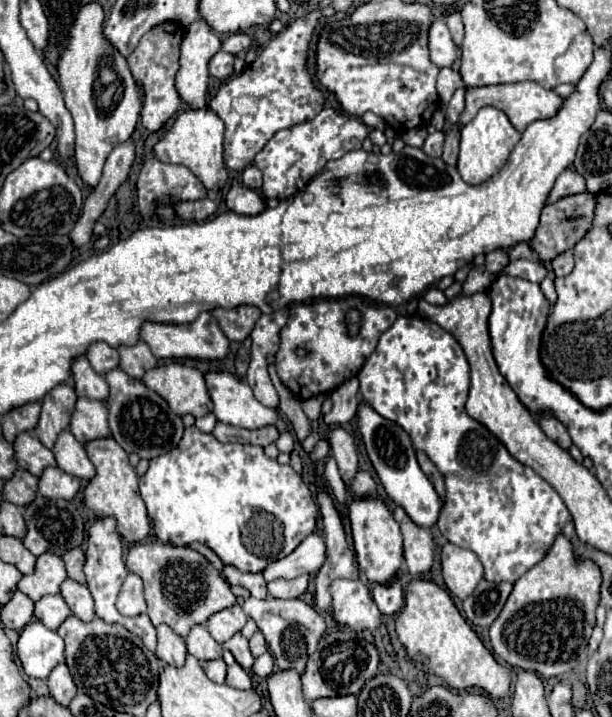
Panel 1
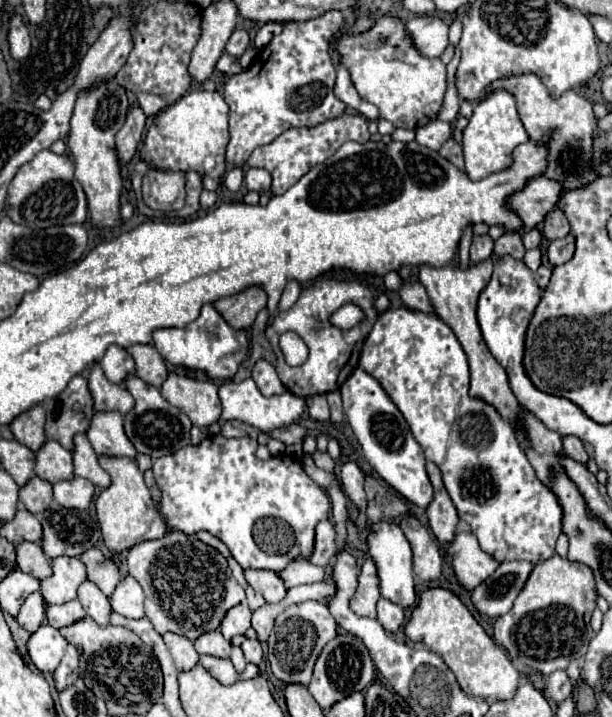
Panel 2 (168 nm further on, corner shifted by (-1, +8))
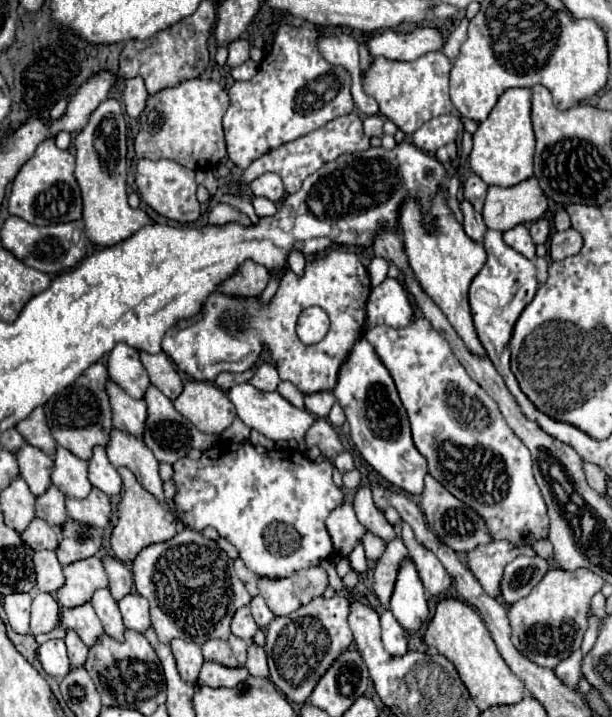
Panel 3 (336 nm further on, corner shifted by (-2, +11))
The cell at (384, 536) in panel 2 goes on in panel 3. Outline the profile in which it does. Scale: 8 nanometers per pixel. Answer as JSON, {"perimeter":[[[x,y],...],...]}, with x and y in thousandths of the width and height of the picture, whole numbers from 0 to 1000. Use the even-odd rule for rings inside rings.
{"perimeter":[[[672,781],[655,787],[639,834],[639,854],[645,865],[658,873],[658,879],[668,884],[685,881],[685,876],[701,862],[694,820]]]}

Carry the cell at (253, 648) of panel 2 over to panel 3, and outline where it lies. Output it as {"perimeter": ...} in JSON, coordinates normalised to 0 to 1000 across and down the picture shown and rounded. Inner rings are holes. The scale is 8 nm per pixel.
{"perimeter":[[[410,898],[407,909],[404,909],[404,923],[400,932],[407,934],[410,943],[430,943],[440,946],[440,932],[436,932],[436,912],[426,901]]]}

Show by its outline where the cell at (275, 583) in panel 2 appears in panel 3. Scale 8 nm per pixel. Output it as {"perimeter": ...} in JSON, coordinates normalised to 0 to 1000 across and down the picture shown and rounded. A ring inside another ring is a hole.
{"perimeter":[[[502,792],[462,809],[423,806],[423,828],[449,859],[469,859],[505,842],[511,834],[528,831],[534,820],[534,798],[528,792]]]}

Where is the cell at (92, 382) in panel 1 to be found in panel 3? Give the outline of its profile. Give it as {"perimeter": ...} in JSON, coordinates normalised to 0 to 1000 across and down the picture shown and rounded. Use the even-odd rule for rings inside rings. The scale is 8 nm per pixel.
{"perimeter":[[[185,530],[175,536],[175,550],[185,569],[185,594],[221,611],[234,611],[234,591],[240,586],[240,566],[204,550]]]}

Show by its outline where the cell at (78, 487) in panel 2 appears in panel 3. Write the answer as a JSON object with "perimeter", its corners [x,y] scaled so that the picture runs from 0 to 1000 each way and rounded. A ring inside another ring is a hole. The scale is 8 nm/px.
{"perimeter":[[[152,681],[139,697],[109,695],[109,714],[113,722],[123,728],[155,734],[155,736],[172,736],[178,734],[181,725],[181,700],[178,692]]]}

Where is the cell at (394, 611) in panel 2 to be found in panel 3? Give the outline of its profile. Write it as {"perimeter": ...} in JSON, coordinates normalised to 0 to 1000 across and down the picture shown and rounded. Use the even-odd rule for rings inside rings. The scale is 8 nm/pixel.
{"perimeter":[[[629,851],[623,856],[623,884],[626,901],[639,915],[658,915],[658,909],[665,909],[665,884],[642,862],[639,851]]]}

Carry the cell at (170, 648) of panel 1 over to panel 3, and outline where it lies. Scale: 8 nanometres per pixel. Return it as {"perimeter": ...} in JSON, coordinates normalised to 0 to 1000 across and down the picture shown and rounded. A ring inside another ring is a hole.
{"perimeter":[[[283,893],[279,904],[283,904],[286,921],[289,921],[289,934],[292,934],[296,946],[302,951],[315,954],[335,923],[335,918],[328,912],[328,901],[322,901],[315,895],[302,895],[302,893]]]}

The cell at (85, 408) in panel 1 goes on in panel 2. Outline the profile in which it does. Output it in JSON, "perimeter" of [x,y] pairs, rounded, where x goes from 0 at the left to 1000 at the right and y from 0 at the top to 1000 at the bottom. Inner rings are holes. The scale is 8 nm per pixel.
{"perimeter":[[[157,573],[141,609],[160,635],[222,635],[219,621],[203,607],[199,579],[193,573]]]}

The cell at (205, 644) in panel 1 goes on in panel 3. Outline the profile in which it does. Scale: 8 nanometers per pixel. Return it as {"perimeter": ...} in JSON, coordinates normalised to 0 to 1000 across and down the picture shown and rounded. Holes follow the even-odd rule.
{"perimeter":[[[342,893],[332,898],[332,915],[335,921],[345,921],[345,923],[355,923],[355,926],[364,926],[371,932],[387,932],[391,923],[384,921],[374,898],[368,893]]]}

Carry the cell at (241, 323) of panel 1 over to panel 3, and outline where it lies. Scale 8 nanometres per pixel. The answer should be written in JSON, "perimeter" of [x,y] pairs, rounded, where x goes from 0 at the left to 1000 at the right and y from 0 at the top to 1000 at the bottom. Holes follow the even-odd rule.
{"perimeter":[[[400,363],[371,391],[358,396],[358,404],[364,410],[381,410],[381,413],[423,413],[430,402],[436,399],[443,382],[436,379],[433,371]]]}

